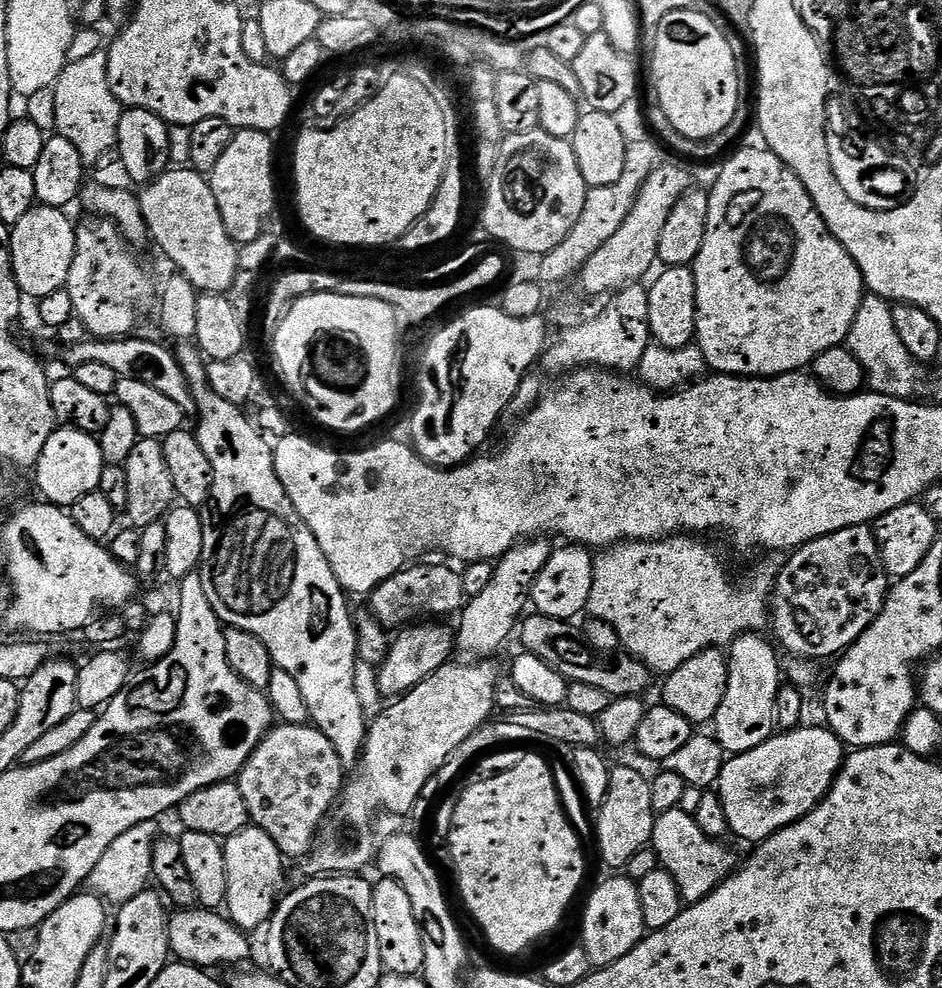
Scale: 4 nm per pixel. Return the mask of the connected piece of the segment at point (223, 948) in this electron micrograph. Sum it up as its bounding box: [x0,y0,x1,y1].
[168,906,252,970]

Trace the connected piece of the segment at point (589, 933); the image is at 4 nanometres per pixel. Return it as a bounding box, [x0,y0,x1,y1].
[582,874,646,968]

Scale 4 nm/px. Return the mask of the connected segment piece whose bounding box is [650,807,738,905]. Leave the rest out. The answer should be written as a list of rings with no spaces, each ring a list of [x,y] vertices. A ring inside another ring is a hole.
[[[679,807],[657,815],[650,847],[656,851],[659,867],[665,868],[674,882],[678,882],[680,897],[685,905],[689,905],[709,896],[727,876],[731,876],[738,867],[738,859],[734,853],[723,848],[720,840],[710,838],[701,830],[691,811],[684,811],[683,807]]]

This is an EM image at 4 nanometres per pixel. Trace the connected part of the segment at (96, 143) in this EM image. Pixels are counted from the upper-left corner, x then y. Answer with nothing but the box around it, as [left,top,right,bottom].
[55,51,122,165]

